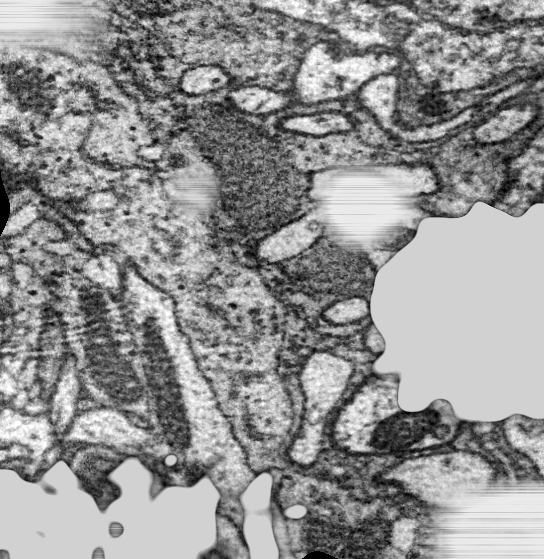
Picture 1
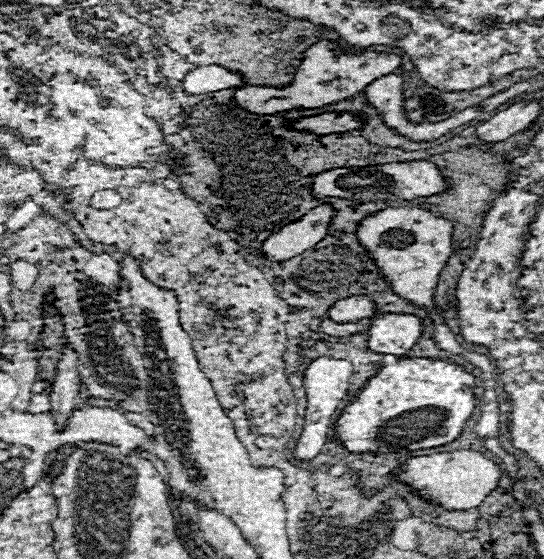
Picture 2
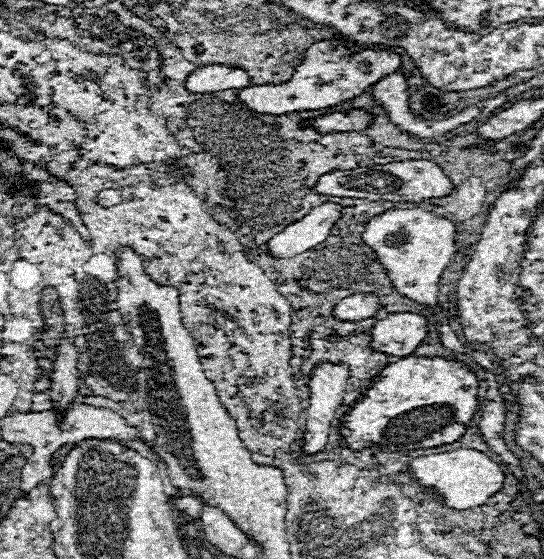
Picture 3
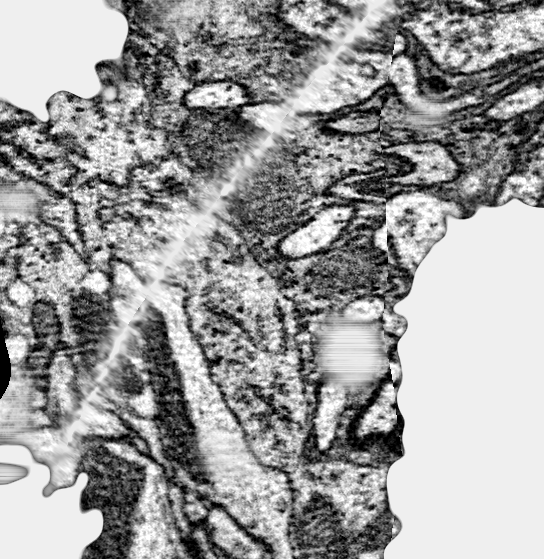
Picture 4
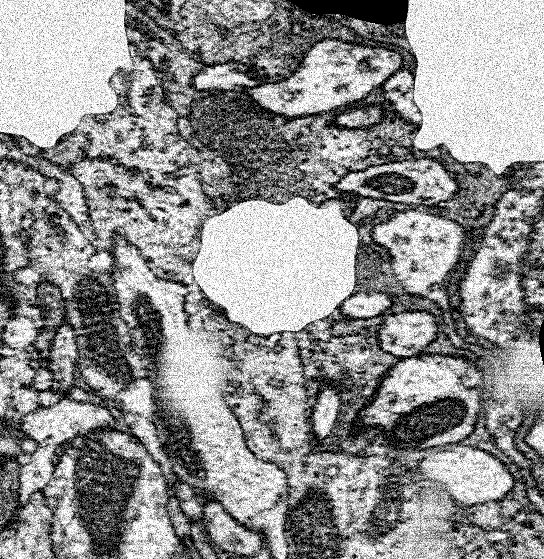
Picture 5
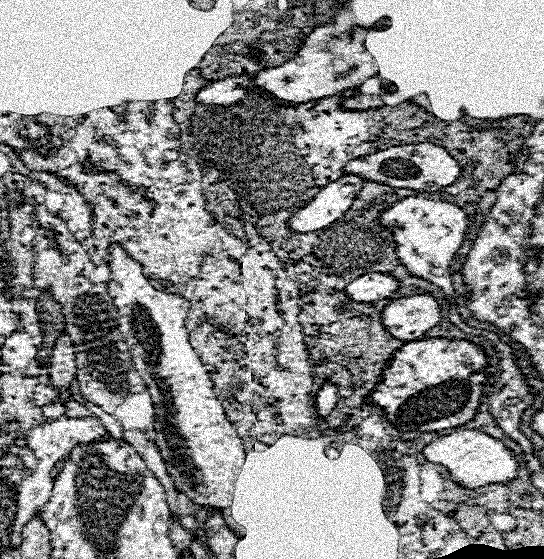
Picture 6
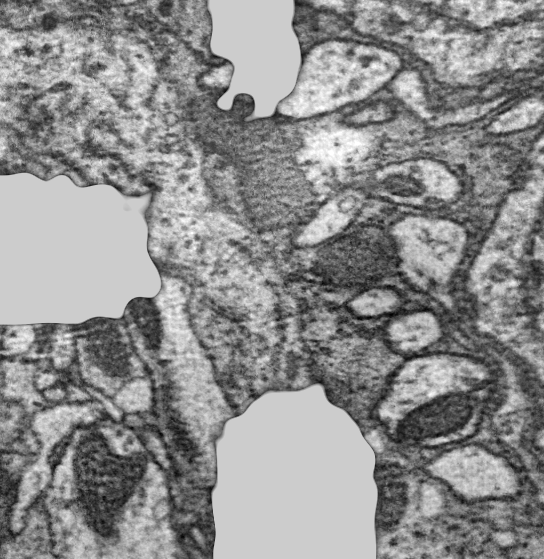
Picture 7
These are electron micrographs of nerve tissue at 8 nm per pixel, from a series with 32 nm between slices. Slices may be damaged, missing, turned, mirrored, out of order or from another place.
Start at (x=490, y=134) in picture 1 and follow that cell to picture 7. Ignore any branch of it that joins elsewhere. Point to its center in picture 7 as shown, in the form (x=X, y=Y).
(x=525, y=115)

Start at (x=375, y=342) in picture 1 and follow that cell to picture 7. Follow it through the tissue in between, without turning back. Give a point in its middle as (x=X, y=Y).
(x=413, y=333)

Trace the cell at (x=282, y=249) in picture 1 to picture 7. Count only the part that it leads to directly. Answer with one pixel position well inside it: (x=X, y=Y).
(x=333, y=217)

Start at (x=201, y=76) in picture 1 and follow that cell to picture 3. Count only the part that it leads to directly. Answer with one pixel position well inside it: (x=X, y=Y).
(x=209, y=79)

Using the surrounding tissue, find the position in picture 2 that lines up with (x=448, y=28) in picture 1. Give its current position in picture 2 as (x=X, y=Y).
(x=448, y=28)

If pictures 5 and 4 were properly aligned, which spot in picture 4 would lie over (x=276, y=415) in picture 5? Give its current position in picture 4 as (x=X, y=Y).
(x=280, y=419)

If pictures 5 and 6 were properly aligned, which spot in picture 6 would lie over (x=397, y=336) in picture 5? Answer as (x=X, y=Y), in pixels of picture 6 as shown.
(x=397, y=320)

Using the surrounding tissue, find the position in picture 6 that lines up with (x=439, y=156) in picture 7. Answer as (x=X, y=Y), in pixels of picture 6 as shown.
(x=439, y=140)

